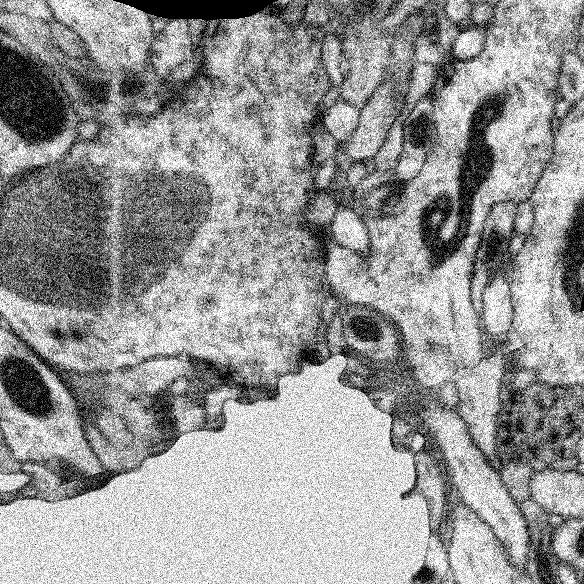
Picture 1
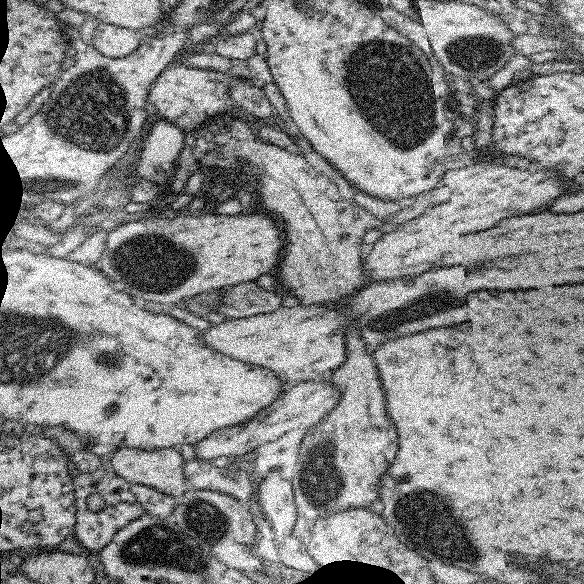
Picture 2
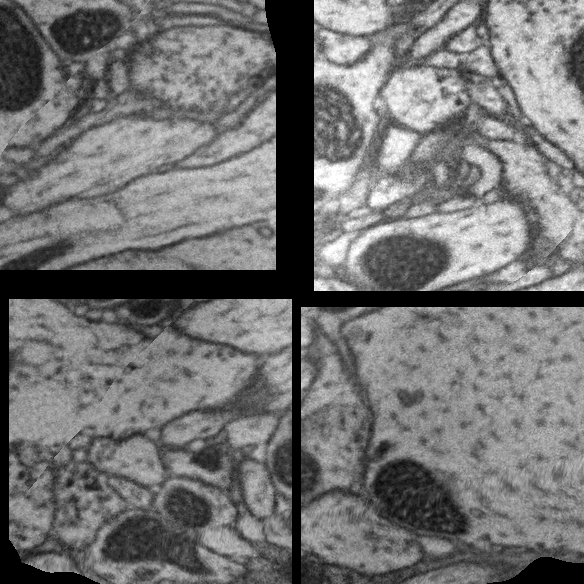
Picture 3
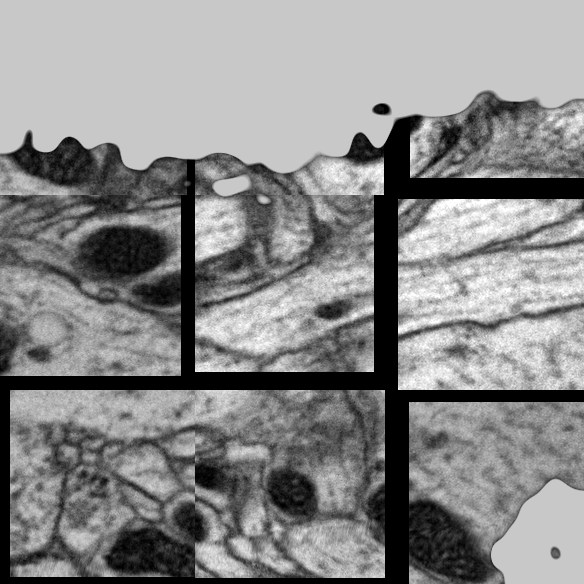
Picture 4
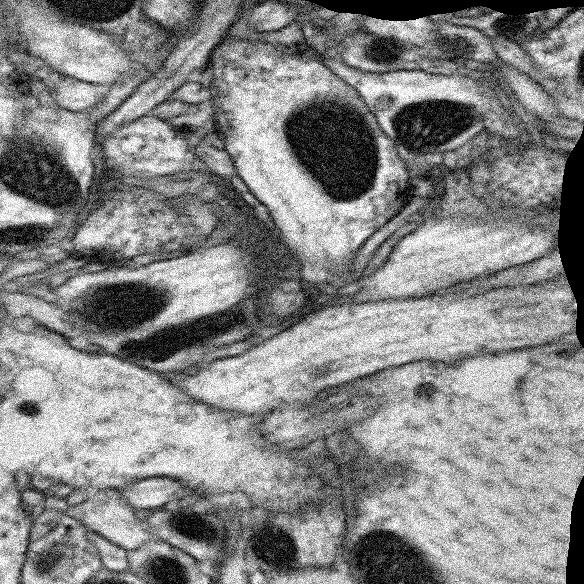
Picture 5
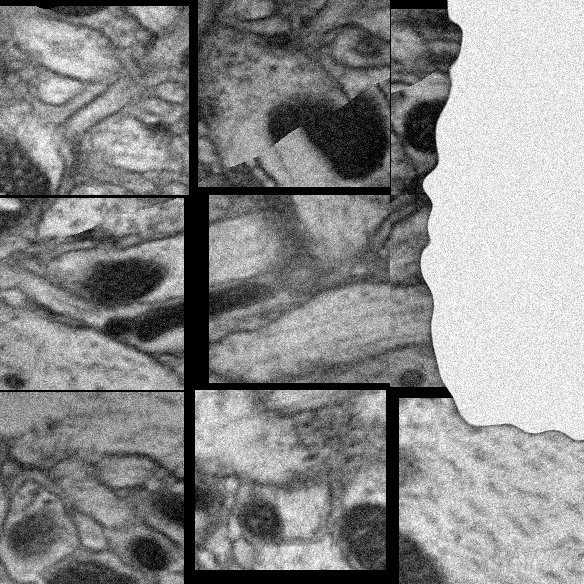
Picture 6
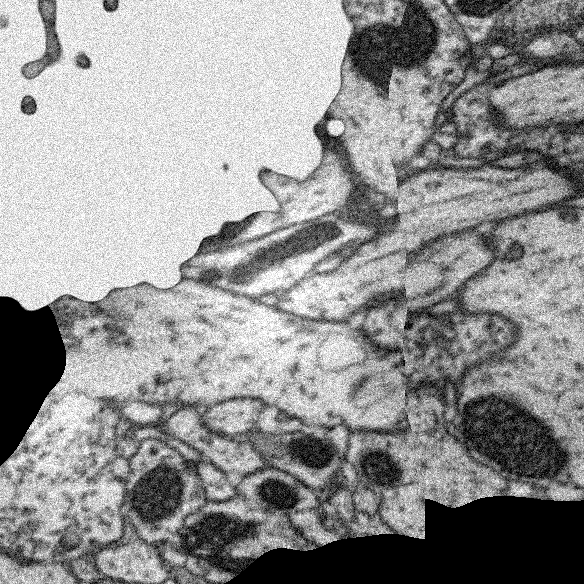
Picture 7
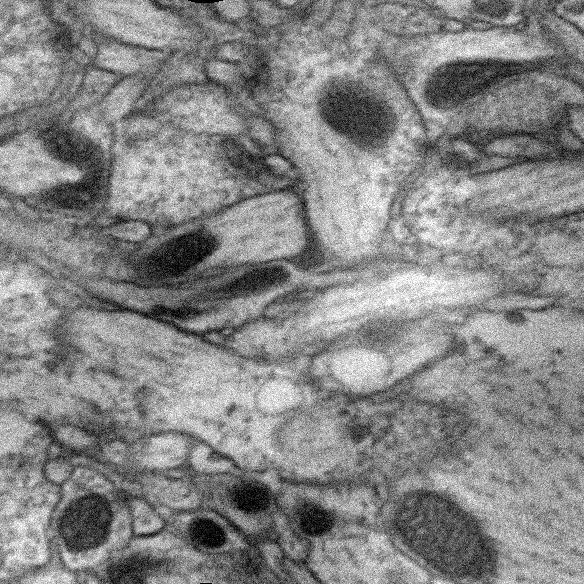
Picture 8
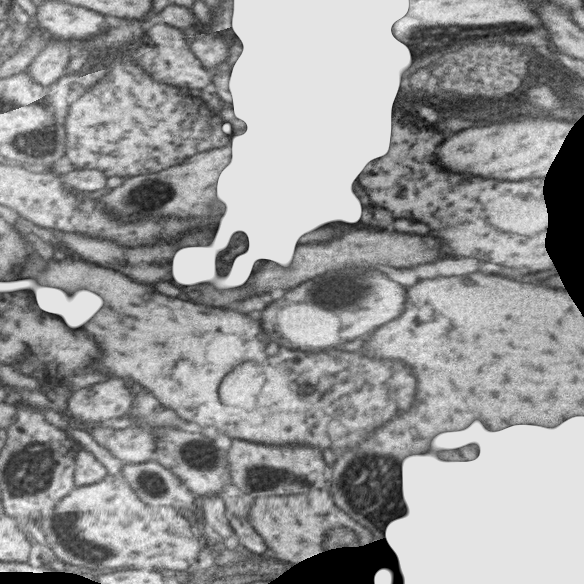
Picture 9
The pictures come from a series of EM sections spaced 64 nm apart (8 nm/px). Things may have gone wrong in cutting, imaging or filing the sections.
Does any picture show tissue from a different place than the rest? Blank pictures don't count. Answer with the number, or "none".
1

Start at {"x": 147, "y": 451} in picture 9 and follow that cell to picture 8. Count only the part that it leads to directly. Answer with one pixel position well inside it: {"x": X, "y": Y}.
{"x": 180, "y": 495}

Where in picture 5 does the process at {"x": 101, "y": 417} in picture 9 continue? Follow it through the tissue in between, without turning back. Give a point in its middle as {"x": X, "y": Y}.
{"x": 151, "y": 494}

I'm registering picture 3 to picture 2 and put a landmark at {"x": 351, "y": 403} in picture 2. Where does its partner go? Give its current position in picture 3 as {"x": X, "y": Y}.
{"x": 317, "y": 383}

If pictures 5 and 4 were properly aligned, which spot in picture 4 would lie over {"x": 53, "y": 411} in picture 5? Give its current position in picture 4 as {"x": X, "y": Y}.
{"x": 64, "y": 356}

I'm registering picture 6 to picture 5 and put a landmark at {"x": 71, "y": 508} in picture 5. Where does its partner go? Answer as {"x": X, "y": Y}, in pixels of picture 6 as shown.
{"x": 50, "y": 483}

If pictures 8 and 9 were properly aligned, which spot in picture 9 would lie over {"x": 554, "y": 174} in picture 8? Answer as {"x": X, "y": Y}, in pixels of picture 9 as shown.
{"x": 510, "y": 140}

